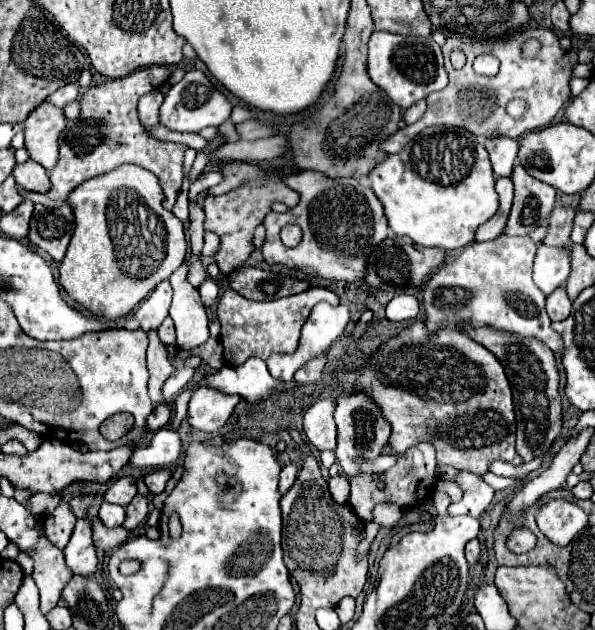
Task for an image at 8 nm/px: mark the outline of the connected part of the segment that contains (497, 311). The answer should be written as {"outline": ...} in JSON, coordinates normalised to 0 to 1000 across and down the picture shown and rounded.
{"outline":[[[837,375],[834,381],[783,390],[770,410],[736,425],[713,451],[709,479],[719,530],[729,530],[739,521],[766,521],[783,527],[780,517],[827,517],[830,524],[874,530],[877,537],[901,537],[931,562],[945,565],[945,537],[928,524],[928,511],[914,492],[918,470],[894,448],[897,403],[901,387],[887,375]]]}

